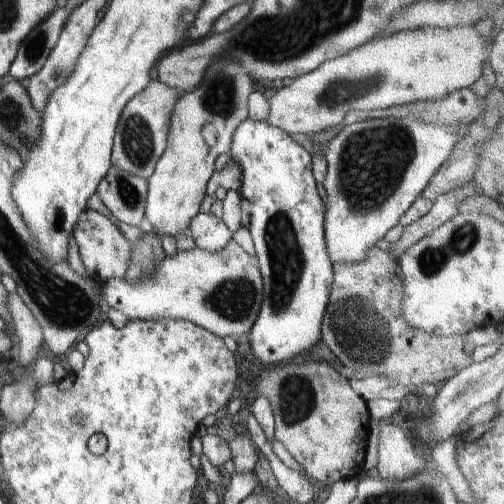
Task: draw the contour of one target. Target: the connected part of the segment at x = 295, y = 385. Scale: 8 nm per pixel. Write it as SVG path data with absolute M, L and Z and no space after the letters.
M302 359L270 366L260 372L256 390L272 404L276 440L288 450L288 453L300 464L303 472L318 487L326 488L339 480L350 480L364 469L372 418L367 402L352 390L349 380L342 377L332 366L322 362L306 364Z

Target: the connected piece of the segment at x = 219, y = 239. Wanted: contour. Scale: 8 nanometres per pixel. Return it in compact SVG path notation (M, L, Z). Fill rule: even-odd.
M198 213L191 220L190 234L196 246L206 252L220 252L232 240L232 232L224 221L211 213Z

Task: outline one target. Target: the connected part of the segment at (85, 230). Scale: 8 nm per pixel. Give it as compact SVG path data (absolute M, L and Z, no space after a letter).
M87 208L80 214L78 222L76 222L73 238L89 277L96 279L100 284L108 282L112 278L125 278L128 264L132 260L132 245L124 238L124 234L110 222L109 218Z

